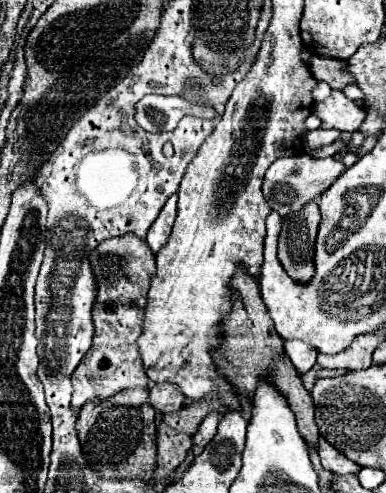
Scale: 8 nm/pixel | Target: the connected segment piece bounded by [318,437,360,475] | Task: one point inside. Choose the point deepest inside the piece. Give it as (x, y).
(332, 459)

